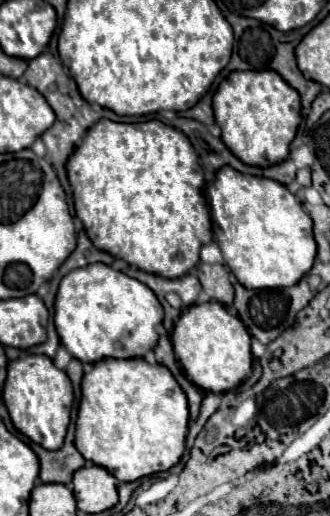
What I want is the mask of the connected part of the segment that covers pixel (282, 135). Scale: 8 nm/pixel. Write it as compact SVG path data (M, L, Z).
M272 70L232 72L226 80L220 82L214 94L214 116L216 124L220 126L221 139L236 158L240 158L248 166L258 166L258 168L268 168L288 158L290 142L294 140L300 124L300 110L302 110L300 94L288 82L284 82L280 74Z

